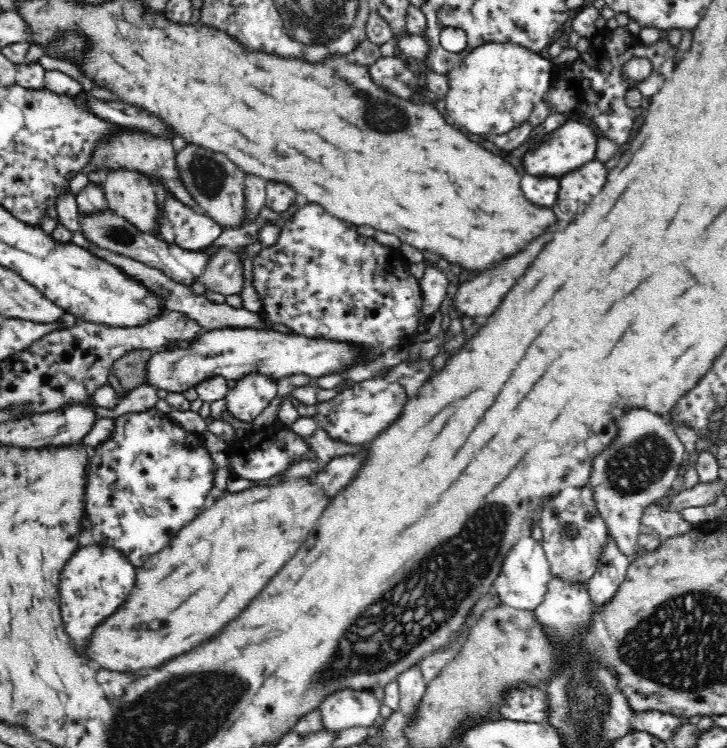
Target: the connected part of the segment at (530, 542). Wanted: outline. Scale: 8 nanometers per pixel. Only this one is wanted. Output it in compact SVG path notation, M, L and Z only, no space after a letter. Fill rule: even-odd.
M526 536L518 539L504 557L499 575L492 583L492 591L499 596L502 602L514 608L534 611L548 592L551 576L550 561L548 561L542 543Z

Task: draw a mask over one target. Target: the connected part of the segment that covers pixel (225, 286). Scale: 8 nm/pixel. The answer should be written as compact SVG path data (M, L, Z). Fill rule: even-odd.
M218 247L205 264L200 280L206 289L218 294L240 294L246 286L246 276L239 254L230 252L228 247Z

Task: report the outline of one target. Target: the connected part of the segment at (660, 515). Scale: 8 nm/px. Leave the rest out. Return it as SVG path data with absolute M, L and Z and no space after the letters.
M652 504L644 510L642 524L644 529L656 531L660 539L686 534L696 526L684 519L682 511L671 511L660 504Z

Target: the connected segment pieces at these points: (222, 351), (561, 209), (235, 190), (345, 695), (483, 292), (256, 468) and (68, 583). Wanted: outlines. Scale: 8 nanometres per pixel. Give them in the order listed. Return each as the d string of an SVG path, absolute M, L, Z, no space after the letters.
M220 328L212 331L204 331L194 344L188 348L174 348L168 350L157 350L146 361L144 367L143 384L152 386L154 390L166 390L166 392L186 392L195 388L201 382L213 376L224 376L230 380L242 380L248 374L261 374L272 380L280 380L283 376L294 376L304 374L312 378L322 378L328 374L342 374L350 370L352 366L366 362L366 348L362 343L352 341L338 341L338 339L310 338L294 333L280 333L274 331L258 331L255 329L230 329Z
M588 162L588 166L566 174L560 184L560 198L554 206L556 214L560 214L560 220L572 222L576 216L580 216L586 206L594 200L594 196L600 194L600 190L606 184L608 170L602 162Z
M190 143L177 148L175 163L179 179L196 202L198 211L224 229L240 229L247 223L249 203L244 187L245 172L232 159L220 151Z
M342 688L328 694L319 707L323 729L340 732L375 724L380 718L382 702L369 690Z
M540 242L540 246L532 246L528 254L520 254L520 258L512 258L512 262L508 262L508 266L500 266L496 274L484 274L484 278L474 278L460 283L451 302L454 312L460 318L466 316L490 318L502 304L504 296L512 290L516 278L522 276L528 270L530 262L540 254L544 244L546 242Z
M264 428L256 432L236 439L232 443L231 452L228 456L230 460L230 470L232 477L244 478L249 481L258 482L274 478L278 474L284 474L292 464L302 462L302 460L318 460L316 452L312 450L310 444L306 444L304 437L290 430L276 430Z
M85 543L80 545L64 565L59 584L60 613L64 614L64 622L66 622L64 625L68 626L68 634L72 634L70 637L76 638L80 652L84 650L84 638L88 638L88 634L92 632L92 626L98 626L104 618L108 618L108 614L114 614L120 608L120 604L130 596L130 592L134 590L134 584L136 584L134 563L116 547Z

